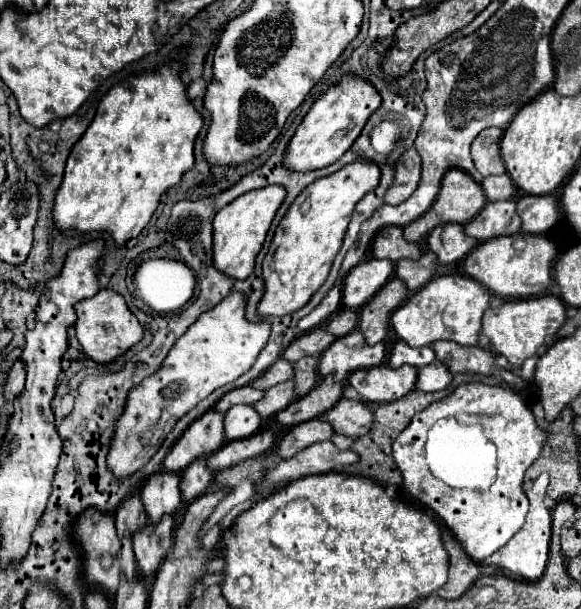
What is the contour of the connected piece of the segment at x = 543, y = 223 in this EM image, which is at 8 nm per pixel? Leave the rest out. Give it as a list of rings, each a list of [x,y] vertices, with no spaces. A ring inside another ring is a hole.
[[[524,195],[516,203],[516,211],[522,219],[522,233],[544,235],[560,219],[560,205],[554,195]]]

